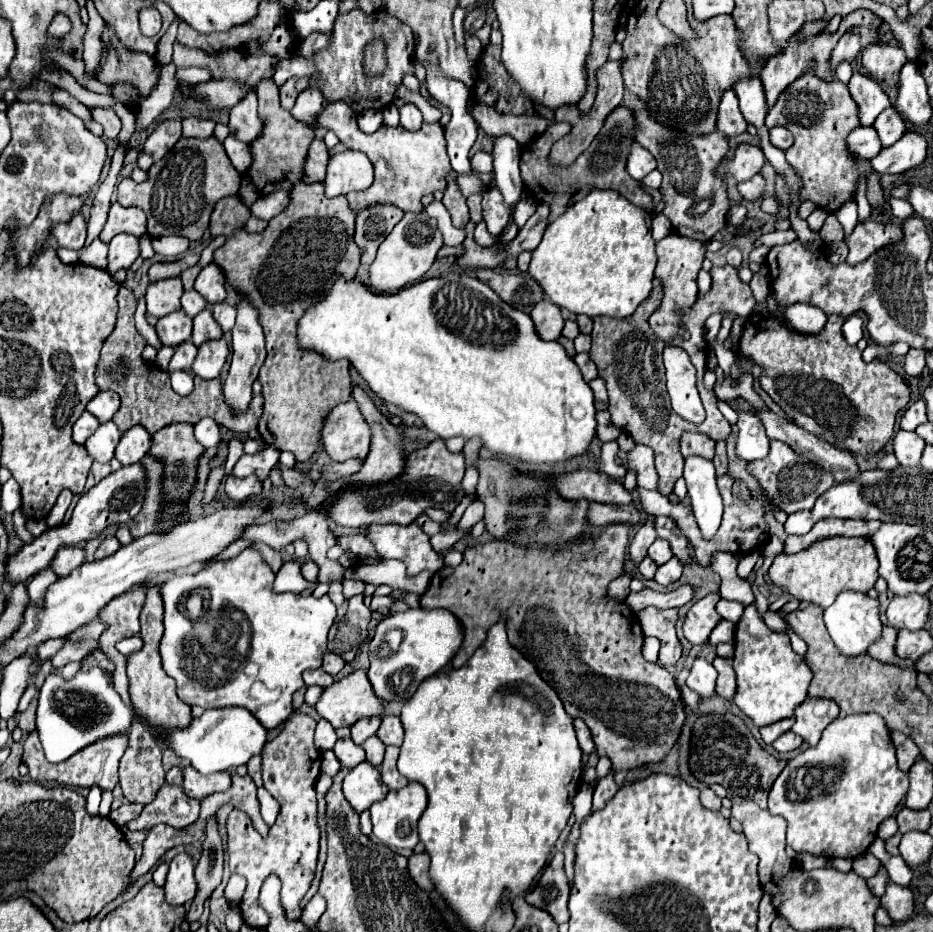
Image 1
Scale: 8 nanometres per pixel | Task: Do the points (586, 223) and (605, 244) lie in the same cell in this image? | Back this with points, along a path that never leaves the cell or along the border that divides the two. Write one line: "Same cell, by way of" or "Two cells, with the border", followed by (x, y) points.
Same cell, by way of (585, 243)

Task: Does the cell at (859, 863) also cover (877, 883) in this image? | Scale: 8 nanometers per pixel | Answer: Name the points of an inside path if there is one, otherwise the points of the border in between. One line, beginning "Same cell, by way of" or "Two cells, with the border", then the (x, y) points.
Two cells, with the border (867, 879), (868, 876), (878, 874), (878, 872), (881, 870), (881, 867), (883, 867)

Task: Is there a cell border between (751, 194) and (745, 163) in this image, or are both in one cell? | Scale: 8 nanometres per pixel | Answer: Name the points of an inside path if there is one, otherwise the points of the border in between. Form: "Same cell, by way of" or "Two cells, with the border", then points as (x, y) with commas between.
Two cells, with the border (738, 183), (743, 183), (743, 181), (748, 181), (750, 180), (750, 178), (753, 178), (754, 176), (761, 174)

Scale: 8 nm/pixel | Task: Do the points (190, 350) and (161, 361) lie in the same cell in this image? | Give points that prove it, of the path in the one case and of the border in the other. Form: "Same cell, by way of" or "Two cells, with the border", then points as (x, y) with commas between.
Two cells, with the border (168, 371), (170, 360), (172, 359), (172, 356), (175, 352), (175, 347)

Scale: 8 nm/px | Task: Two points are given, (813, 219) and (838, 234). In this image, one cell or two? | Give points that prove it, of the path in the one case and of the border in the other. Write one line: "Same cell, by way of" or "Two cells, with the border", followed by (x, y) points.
Two cells, with the border (818, 233), (820, 231), (820, 228), (822, 228), (822, 226), (824, 225), (824, 222), (826, 221), (826, 218), (828, 217), (829, 213)

